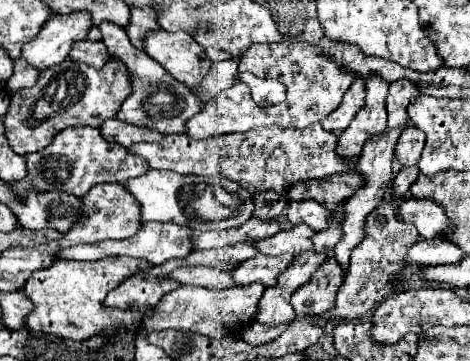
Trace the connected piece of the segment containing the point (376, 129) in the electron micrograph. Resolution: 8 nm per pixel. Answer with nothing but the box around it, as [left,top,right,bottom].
[337,76,389,158]

